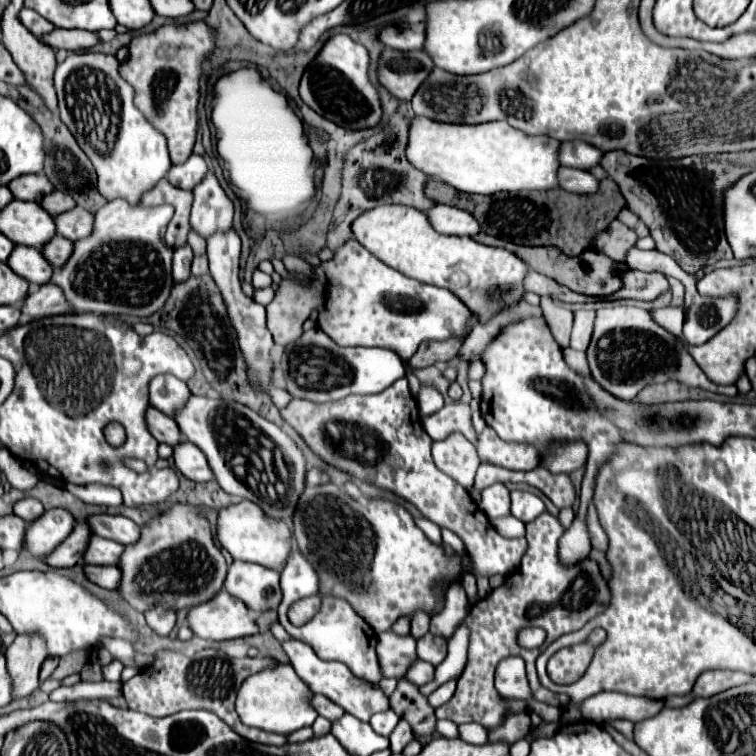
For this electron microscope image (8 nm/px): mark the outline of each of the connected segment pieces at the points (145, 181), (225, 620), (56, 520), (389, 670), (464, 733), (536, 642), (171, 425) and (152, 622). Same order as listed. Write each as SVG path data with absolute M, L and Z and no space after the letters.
M72 53L56 67L54 85L60 117L98 173L98 191L108 201L124 197L132 205L138 203L140 195L168 173L172 161L164 133L156 131L134 105L136 93L120 75L118 59L104 53Z
M222 589L210 601L192 607L188 613L188 623L194 635L212 641L260 633L260 627L250 609L244 607L244 603L240 603L240 599L234 595L228 595L226 589Z
M66 509L44 511L42 517L32 521L26 529L24 549L32 555L46 557L50 555L74 529L76 519Z
M392 629L378 633L378 663L384 677L402 677L408 665L416 659L416 643L412 635L398 635Z
M466 723L460 725L460 739L464 739L466 743L474 743L474 745L486 745L488 743L488 731L484 731L484 727L480 727L478 723Z
M522 629L520 631L520 645L528 647L528 649L540 647L542 641L544 641L544 637L546 637L546 633L542 629L526 629L526 631Z
M150 407L148 413L146 413L146 421L150 421L150 423L148 423L150 433L156 435L156 439L158 439L160 443L168 443L168 445L172 445L172 447L176 447L176 445L182 443L182 435L180 435L178 423L176 423L172 417L168 417L168 415L160 413L158 409L152 409L152 407Z
M156 605L146 611L146 621L158 635L168 635L176 625L176 611Z

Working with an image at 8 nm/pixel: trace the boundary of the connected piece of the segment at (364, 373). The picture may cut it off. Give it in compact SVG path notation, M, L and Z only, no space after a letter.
M318 327L306 331L300 339L286 347L280 369L292 397L316 403L342 399L352 393L380 393L396 379L404 377L404 363L394 351L382 347L340 347Z

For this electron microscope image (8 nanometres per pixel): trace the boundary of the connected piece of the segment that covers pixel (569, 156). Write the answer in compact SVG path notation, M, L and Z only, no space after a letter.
M564 141L560 149L560 163L566 167L576 169L592 169L600 165L600 159L604 159L604 151L598 147L592 147L584 141Z

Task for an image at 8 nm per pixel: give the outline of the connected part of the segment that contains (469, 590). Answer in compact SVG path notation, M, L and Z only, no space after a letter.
M464 575L461 584L464 587L464 590L466 591L469 602L474 602L475 597L477 595L476 578L473 575Z

